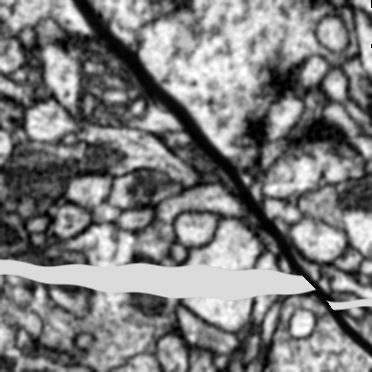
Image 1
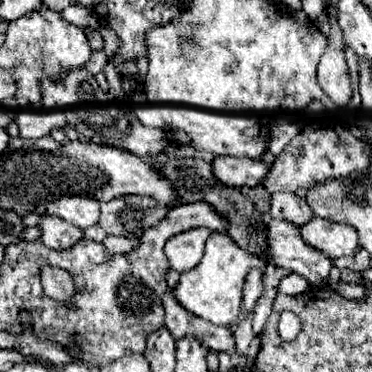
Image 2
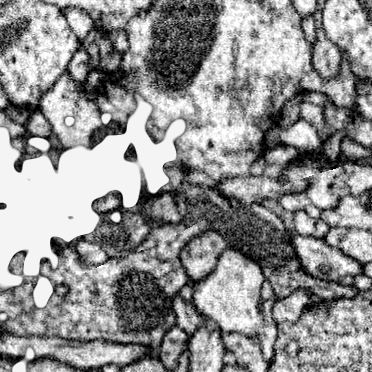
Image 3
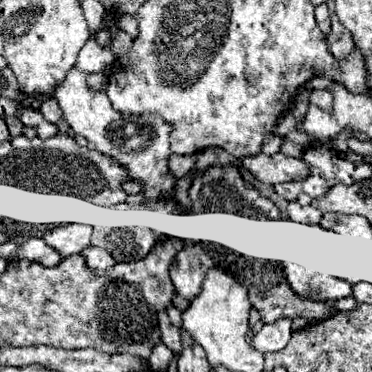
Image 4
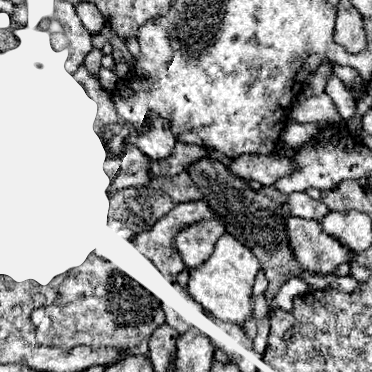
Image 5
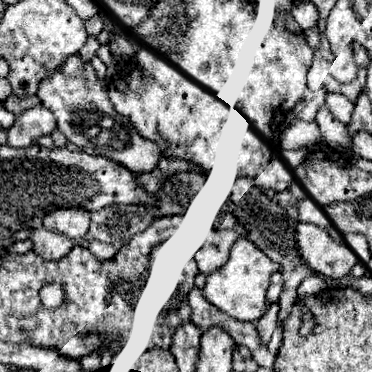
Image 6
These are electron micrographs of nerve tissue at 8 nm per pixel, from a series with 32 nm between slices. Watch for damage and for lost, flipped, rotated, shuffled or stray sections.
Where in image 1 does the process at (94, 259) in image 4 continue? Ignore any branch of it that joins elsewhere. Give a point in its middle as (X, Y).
(133, 221)

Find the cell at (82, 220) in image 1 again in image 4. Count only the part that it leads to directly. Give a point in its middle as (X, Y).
(35, 251)

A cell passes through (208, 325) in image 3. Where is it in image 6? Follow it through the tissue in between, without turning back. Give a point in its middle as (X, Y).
(217, 348)

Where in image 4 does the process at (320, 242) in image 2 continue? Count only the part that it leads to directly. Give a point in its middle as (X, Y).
(351, 227)

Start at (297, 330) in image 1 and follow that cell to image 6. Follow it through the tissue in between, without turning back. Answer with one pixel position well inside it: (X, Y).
(308, 326)

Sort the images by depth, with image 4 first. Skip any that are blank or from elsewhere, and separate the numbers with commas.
4, 3, 5, 6, 2, 1

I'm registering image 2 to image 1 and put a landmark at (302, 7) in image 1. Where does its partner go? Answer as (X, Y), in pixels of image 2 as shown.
(304, 40)

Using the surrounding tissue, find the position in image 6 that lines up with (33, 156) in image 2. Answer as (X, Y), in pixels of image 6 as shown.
(24, 165)

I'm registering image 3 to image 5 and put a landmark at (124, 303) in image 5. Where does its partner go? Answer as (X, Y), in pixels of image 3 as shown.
(137, 303)

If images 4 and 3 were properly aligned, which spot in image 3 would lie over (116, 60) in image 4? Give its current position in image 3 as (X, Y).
(103, 73)

